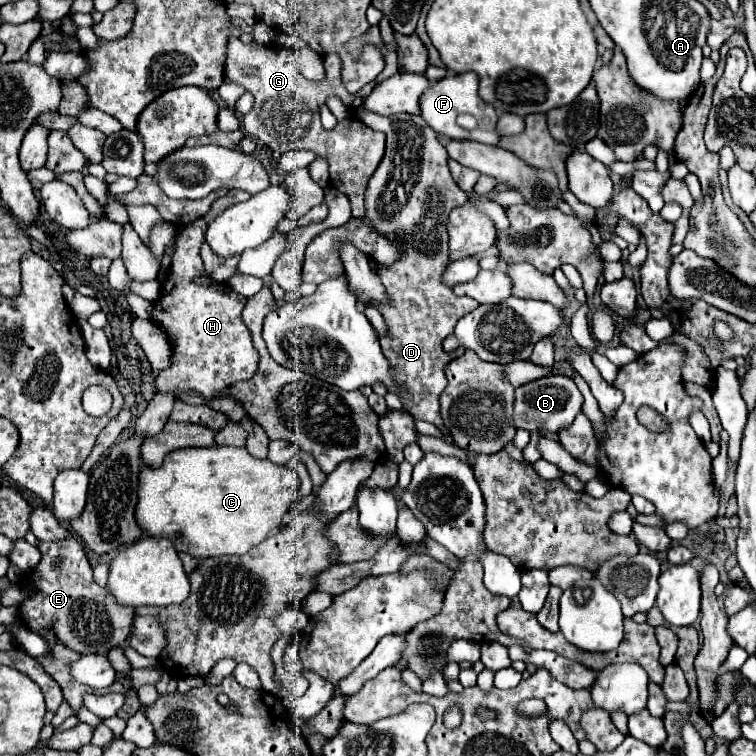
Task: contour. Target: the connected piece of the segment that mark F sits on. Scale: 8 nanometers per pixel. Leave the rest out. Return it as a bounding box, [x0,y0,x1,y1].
[420,72,500,144]

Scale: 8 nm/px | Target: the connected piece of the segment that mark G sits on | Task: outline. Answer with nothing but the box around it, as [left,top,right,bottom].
[226,38,398,218]

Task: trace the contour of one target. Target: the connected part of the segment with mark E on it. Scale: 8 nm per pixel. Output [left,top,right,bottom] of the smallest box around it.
[20,536,134,654]

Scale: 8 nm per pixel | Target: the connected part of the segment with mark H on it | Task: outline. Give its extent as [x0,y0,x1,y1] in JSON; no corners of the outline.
[152,190,258,400]

